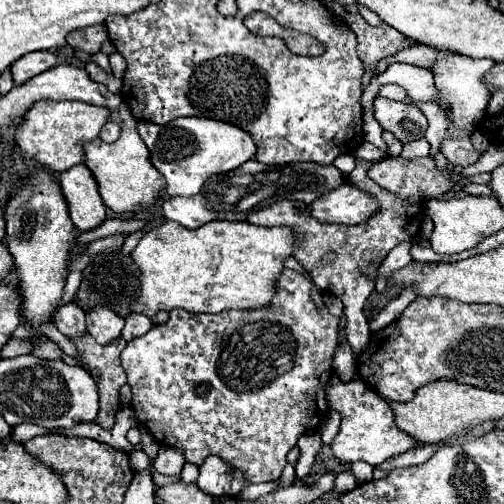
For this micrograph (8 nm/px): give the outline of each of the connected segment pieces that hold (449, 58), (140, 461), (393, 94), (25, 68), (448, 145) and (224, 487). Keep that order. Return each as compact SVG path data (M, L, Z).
M442 52L442 54L444 54L444 58L430 68L434 74L436 88L440 92L436 104L448 112L454 126L468 130L468 132L474 132L480 118L484 116L484 110L486 110L488 98L490 98L490 92L484 90L486 86L482 82L482 76L494 66L494 62L492 60L474 60L468 56L454 54L454 52Z
M132 450L130 452L130 464L132 464L132 468L138 472L138 470L148 470L150 468L150 458L148 458L148 454L146 452L142 452L142 450Z
M394 84L382 86L382 88L378 90L378 96L382 96L382 98L392 98L392 100L400 100L400 102L406 102L406 104L412 102L410 96L408 96L408 92L406 92L404 88L400 88L400 86L394 86Z
M42 50L36 54L26 54L24 58L16 60L12 64L12 76L14 76L16 84L22 84L22 82L30 80L32 76L46 72L52 66L56 66L56 54Z
M470 136L460 138L460 140L450 140L450 138L446 138L446 140L442 142L440 150L444 152L444 156L448 158L448 162L450 162L452 168L454 168L454 166L464 168L464 166L468 166L468 164L474 164L474 162L480 158L480 154L472 148Z
M208 456L200 464L200 478L198 478L198 488L210 496L230 495L230 482L233 479L242 480L244 474L234 471L230 464L226 464L218 456Z

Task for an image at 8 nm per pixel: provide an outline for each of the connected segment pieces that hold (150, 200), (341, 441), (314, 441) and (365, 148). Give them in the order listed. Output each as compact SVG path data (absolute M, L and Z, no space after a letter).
M126 104L120 106L118 114L122 118L122 134L120 134L118 142L106 144L100 140L92 140L92 142L84 144L84 150L86 150L84 164L92 170L96 182L100 186L100 196L110 210L114 210L116 214L126 214L126 212L136 214L140 210L152 208L158 202L158 198L166 190L166 182L164 182L164 176L152 166L150 152L136 132L138 120L132 116L132 112L128 110Z
M334 374L326 386L326 392L330 392L330 396L328 396L330 406L338 406L338 414L342 416L340 432L330 446L336 458L340 458L344 462L364 460L372 466L378 466L384 460L404 454L418 446L418 440L414 440L410 434L406 434L404 430L400 430L396 426L394 414L392 414L392 408L388 406L388 402L384 398L380 398L374 390L370 390L362 380L354 378L354 380L342 382Z
M318 433L306 434L299 438L297 446L300 449L300 456L295 465L297 478L303 479L310 474L321 444L322 440Z
M362 142L358 146L358 150L354 152L354 156L362 158L362 160L370 160L370 162L378 162L378 160L384 158L384 154L374 144L370 144L370 142Z

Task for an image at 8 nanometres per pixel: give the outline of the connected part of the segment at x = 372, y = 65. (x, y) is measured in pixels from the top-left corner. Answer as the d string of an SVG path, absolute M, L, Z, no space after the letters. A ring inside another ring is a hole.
M344 14L344 20L348 24L348 28L356 34L358 38L358 58L364 64L364 70L370 74L378 74L378 62L382 58L394 56L396 52L410 48L414 42L400 34L398 30L394 30L388 24L378 24L378 26L370 26L360 14Z

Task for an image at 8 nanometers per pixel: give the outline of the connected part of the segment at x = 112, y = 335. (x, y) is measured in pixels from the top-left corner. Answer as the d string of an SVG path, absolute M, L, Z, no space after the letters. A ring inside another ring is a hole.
M94 308L92 312L86 314L86 324L88 334L98 344L108 344L120 336L124 328L124 318L114 314L110 308Z

